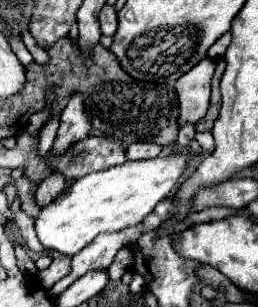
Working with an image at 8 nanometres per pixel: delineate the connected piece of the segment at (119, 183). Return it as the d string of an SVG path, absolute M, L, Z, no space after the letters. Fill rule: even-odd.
M189 154L157 156L113 166L109 170L91 172L73 182L73 186L57 196L49 206L41 208L35 218L35 232L47 250L73 256L81 252L97 234L117 232L127 226L139 224L163 198L173 196L179 176L185 172Z

